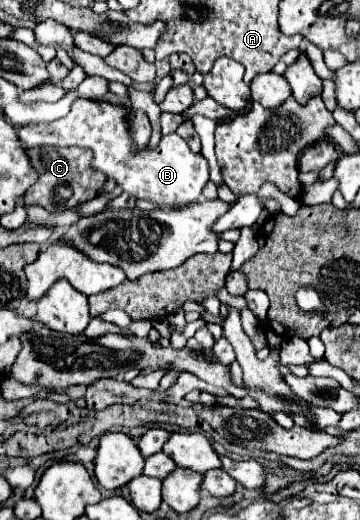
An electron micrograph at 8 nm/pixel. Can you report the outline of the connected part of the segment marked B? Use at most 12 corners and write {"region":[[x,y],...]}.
{"region":[[76,100],[17,131],[23,147],[91,147],[95,171],[157,207],[189,205],[209,165],[177,133],[137,147],[119,103]]}

